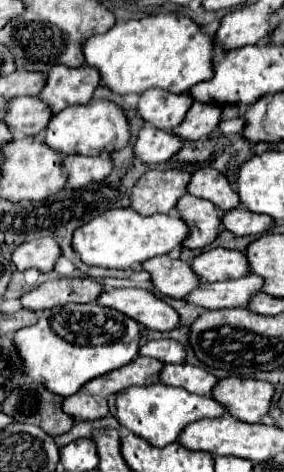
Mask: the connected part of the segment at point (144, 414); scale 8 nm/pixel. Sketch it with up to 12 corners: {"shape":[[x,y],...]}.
{"shape":[[129,387],[111,415],[153,447],[227,415],[211,395]]}

